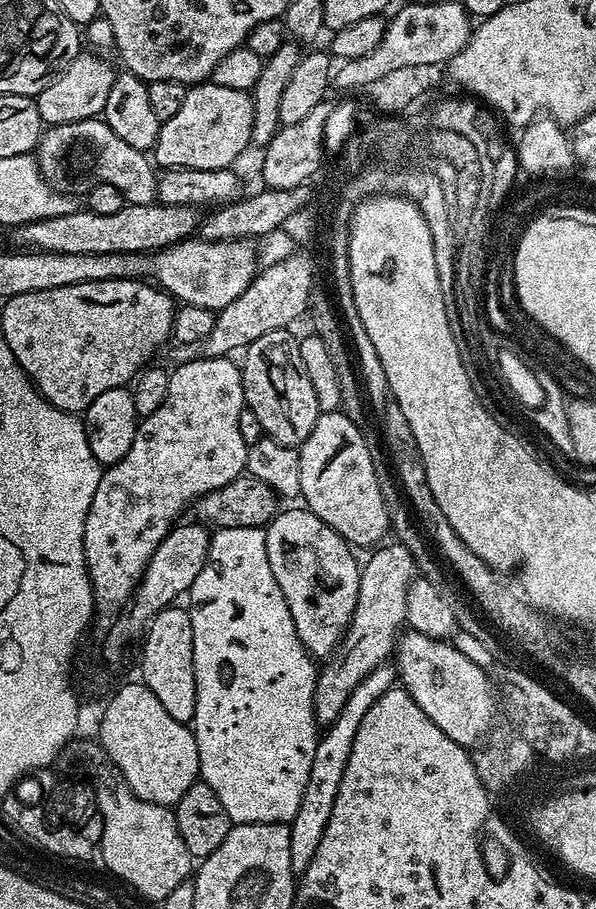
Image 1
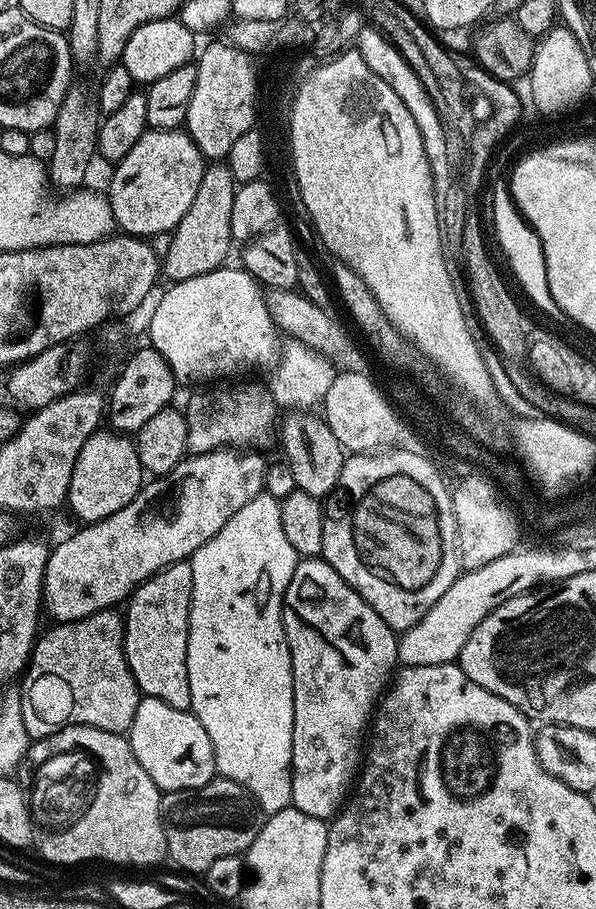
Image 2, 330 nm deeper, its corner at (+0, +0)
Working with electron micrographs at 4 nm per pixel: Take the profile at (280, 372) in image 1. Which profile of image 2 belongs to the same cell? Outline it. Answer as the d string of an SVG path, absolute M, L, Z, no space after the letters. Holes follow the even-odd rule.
M292 410L288 417L283 417L278 428L280 444L284 447L283 459L290 466L294 474L294 482L299 491L327 497L328 493L336 489L340 471L346 459L345 449L340 447L338 438L334 438L334 430L324 421L323 415L314 414L312 410ZM284 424L284 425L283 425Z

